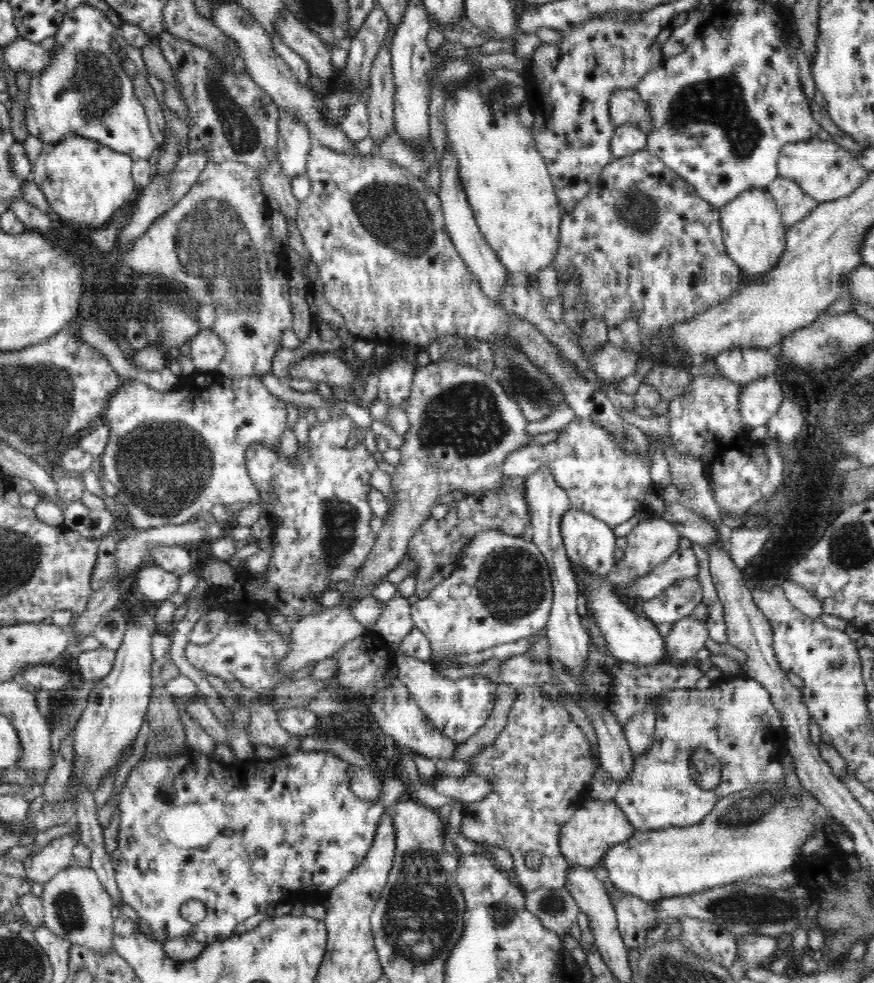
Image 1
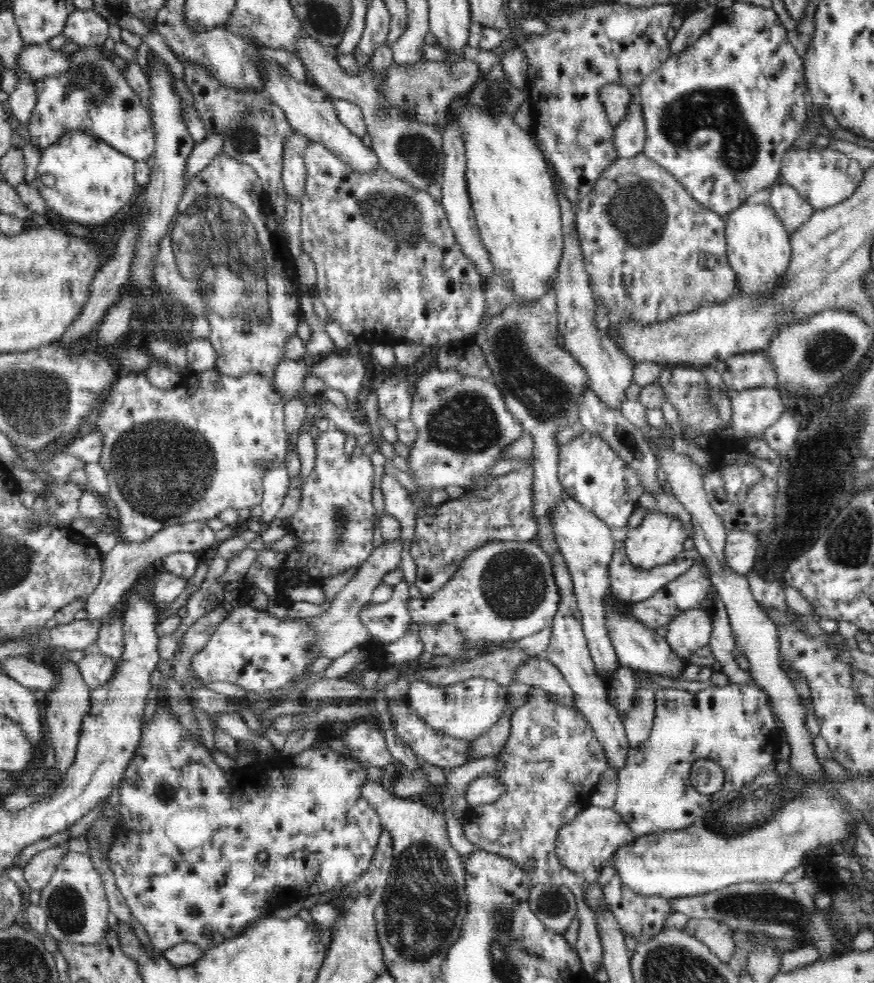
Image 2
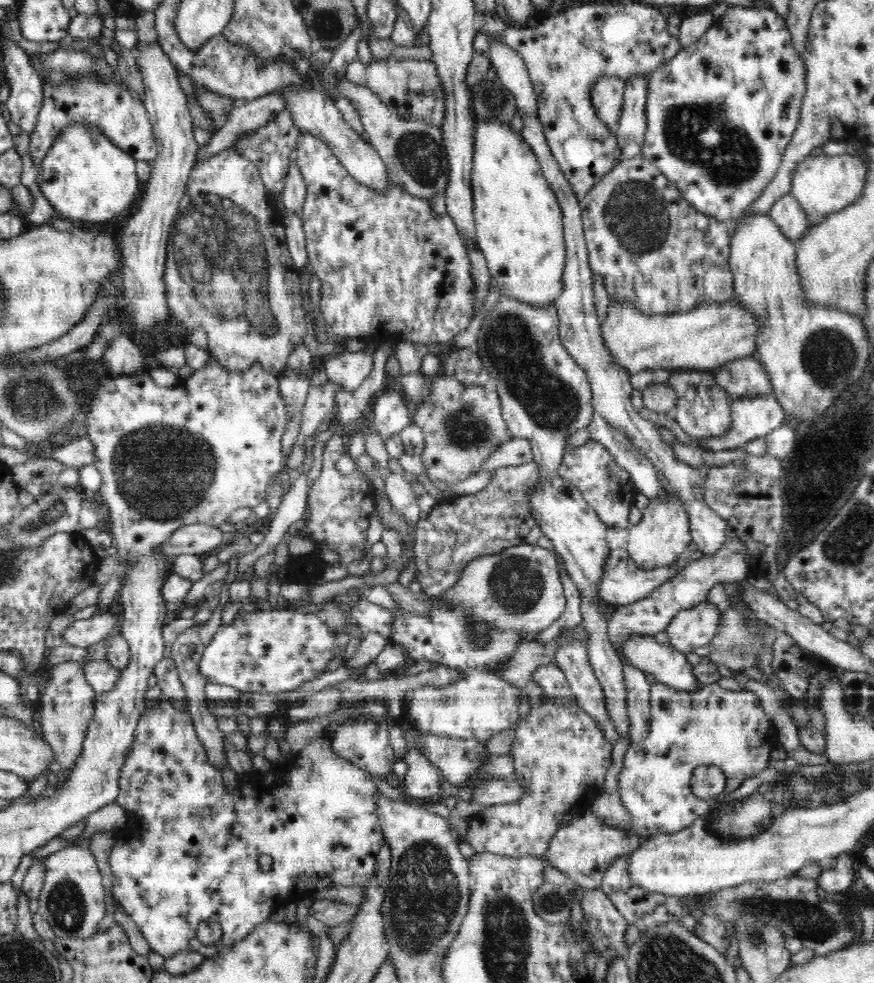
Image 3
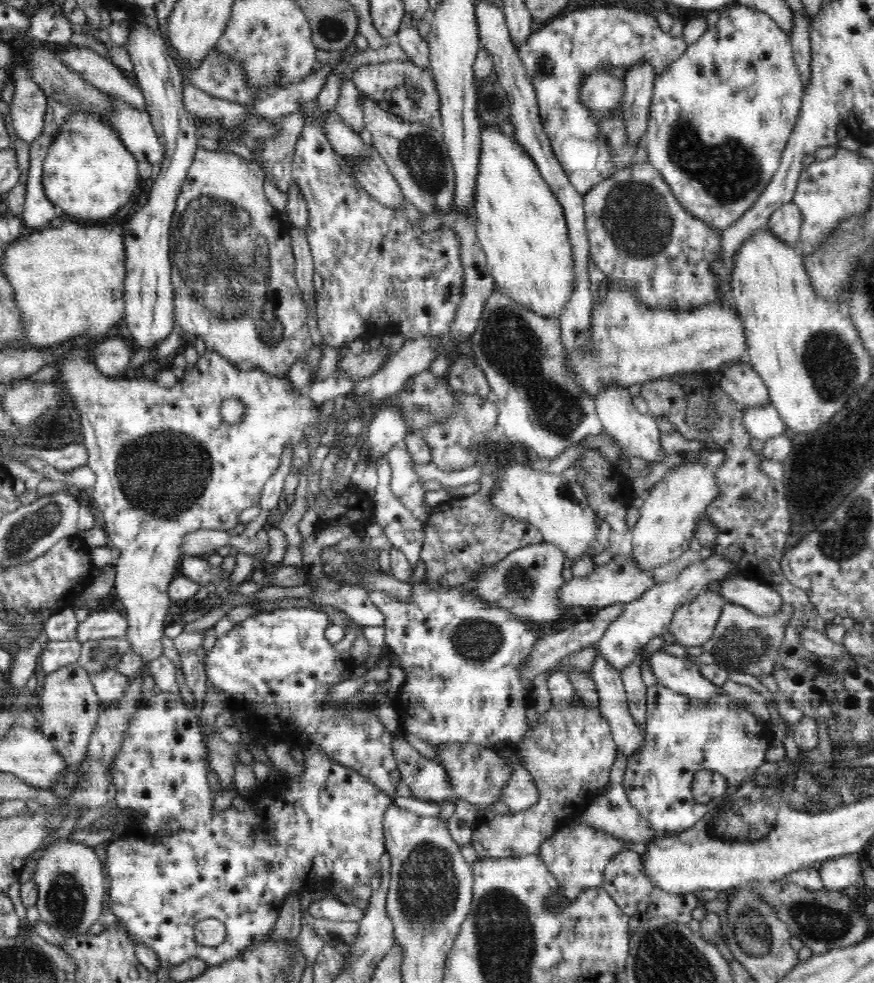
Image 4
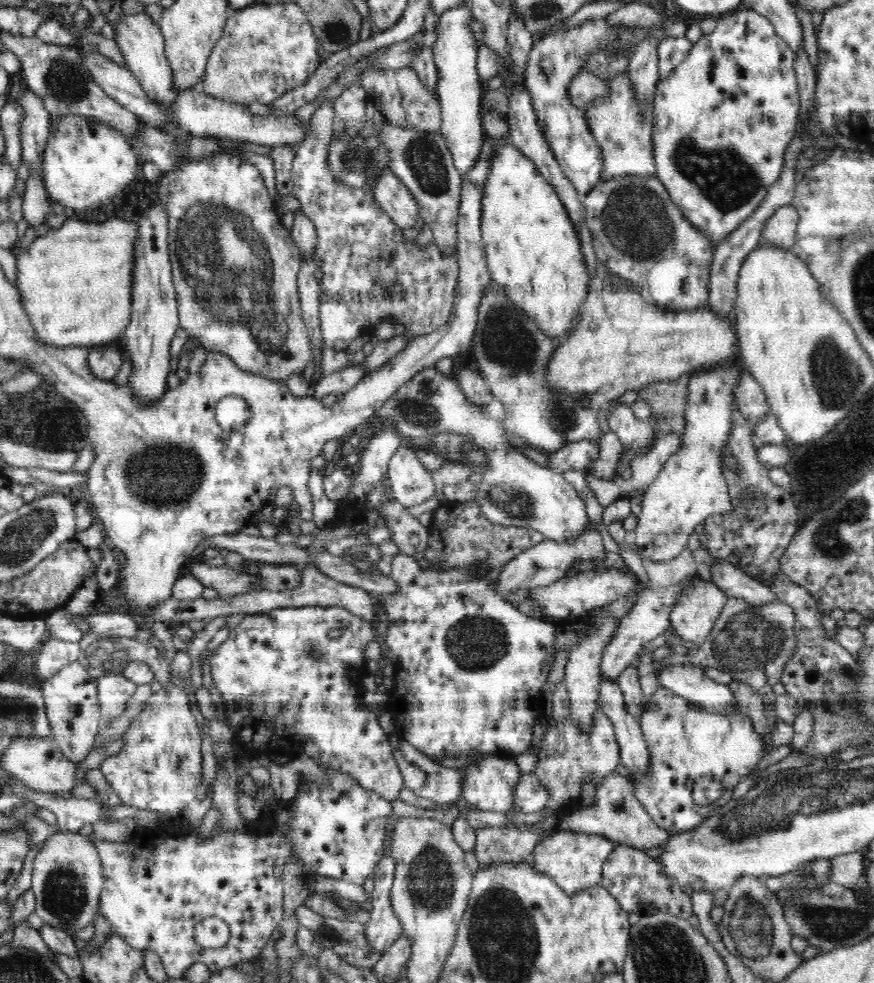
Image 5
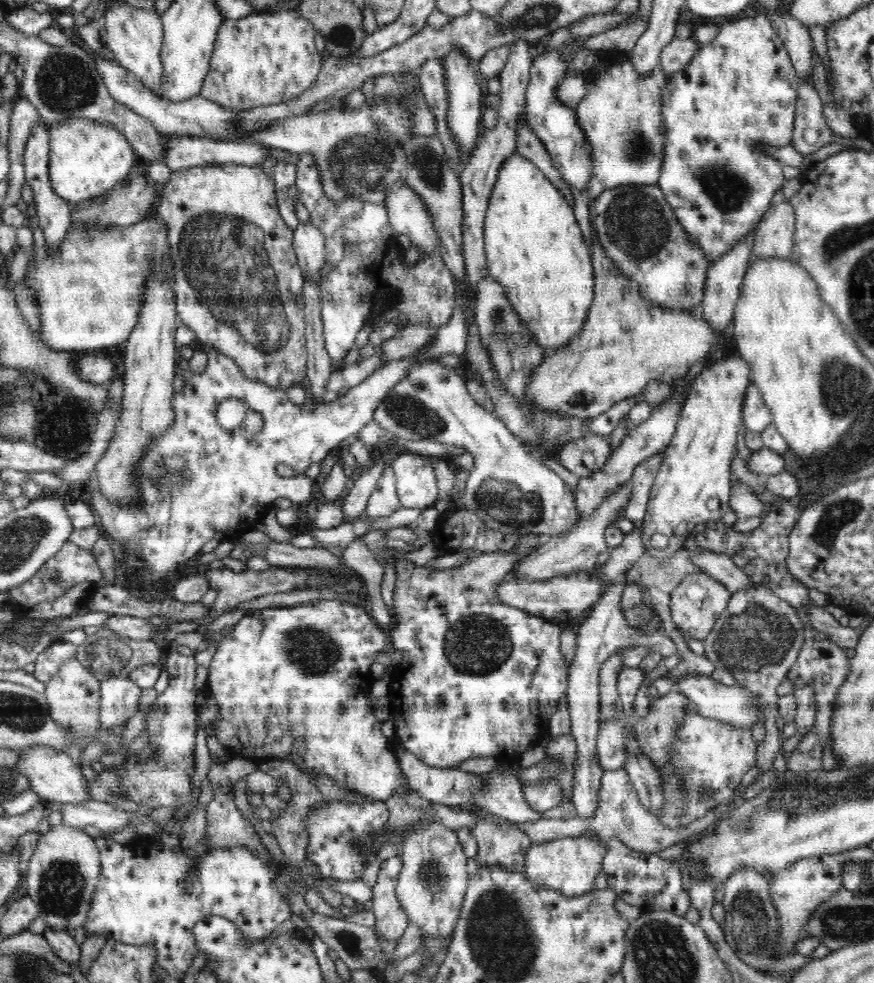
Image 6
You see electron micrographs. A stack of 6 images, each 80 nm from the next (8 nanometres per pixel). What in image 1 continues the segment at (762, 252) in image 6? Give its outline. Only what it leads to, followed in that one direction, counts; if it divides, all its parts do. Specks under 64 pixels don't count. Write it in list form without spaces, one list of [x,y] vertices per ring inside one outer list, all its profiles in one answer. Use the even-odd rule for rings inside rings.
[[[778,175],[770,184],[767,184],[771,198],[781,214],[783,225],[793,227],[809,212],[812,212],[819,203],[812,196],[805,194],[796,182]]]

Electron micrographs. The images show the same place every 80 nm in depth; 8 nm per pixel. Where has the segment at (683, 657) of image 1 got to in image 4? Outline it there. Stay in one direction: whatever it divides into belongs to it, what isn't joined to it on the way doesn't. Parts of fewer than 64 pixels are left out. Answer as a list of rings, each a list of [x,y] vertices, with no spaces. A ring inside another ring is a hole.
[[[709,590],[700,592],[692,602],[680,606],[676,612],[674,612],[673,619],[669,623],[669,632],[674,637],[675,642],[680,646],[702,646],[705,642],[708,642],[712,638],[713,630],[718,624],[723,606],[728,602],[723,596],[716,595]]]

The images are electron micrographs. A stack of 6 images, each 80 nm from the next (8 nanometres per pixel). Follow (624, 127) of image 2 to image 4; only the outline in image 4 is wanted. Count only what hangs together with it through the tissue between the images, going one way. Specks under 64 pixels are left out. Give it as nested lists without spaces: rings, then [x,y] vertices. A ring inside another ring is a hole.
[[[648,63],[635,65],[625,72],[621,111],[627,128],[627,142],[643,141],[656,75],[654,67]]]

